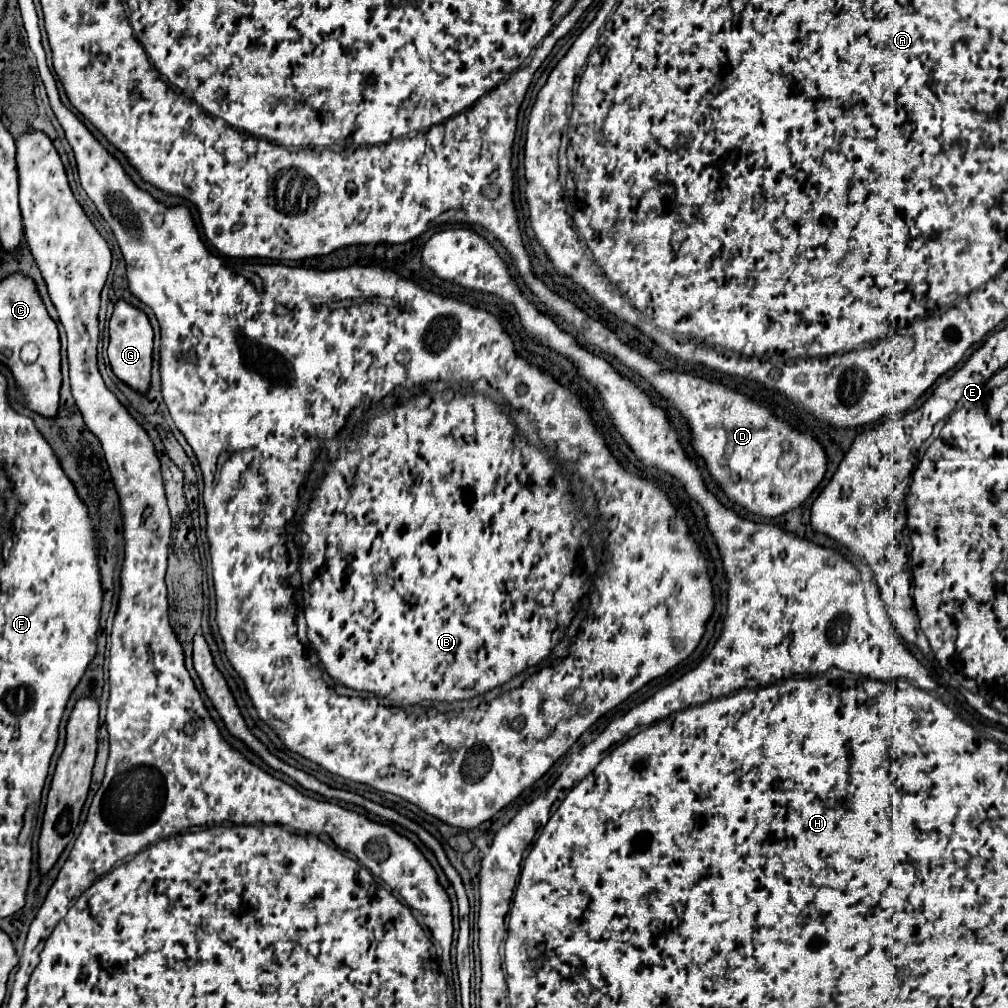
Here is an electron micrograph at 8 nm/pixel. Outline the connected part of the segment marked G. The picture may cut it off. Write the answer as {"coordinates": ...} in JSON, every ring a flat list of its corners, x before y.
{"coordinates":[[118,299,114,303,112,319,110,319,110,345,108,345,108,361,118,379,128,383,132,389,146,393,150,385,150,369,152,369,152,325,148,315,134,307,132,303]]}

